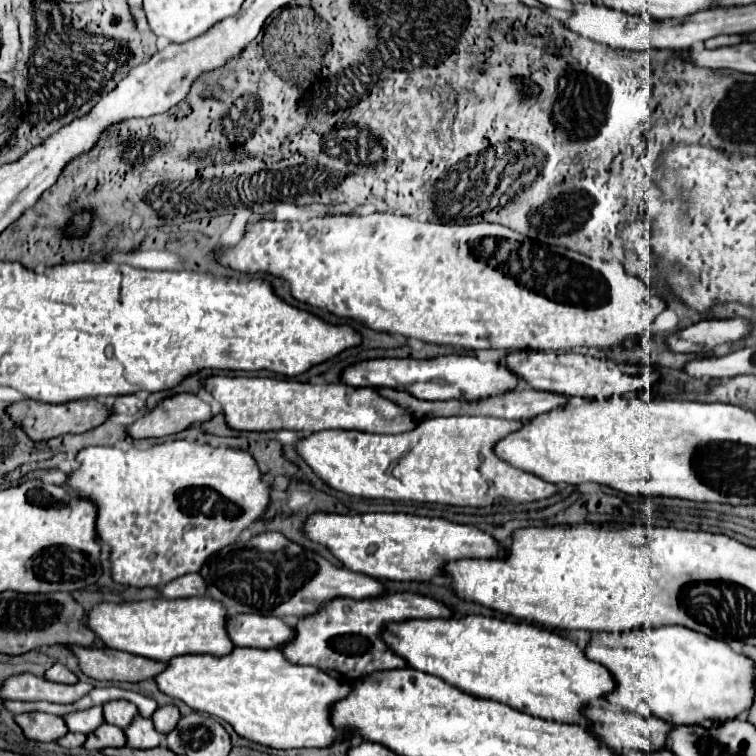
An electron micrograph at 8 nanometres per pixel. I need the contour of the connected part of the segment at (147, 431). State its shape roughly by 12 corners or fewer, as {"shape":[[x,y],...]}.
{"shape":[[178,394],[134,422],[132,438],[162,438],[212,420],[210,404]]}

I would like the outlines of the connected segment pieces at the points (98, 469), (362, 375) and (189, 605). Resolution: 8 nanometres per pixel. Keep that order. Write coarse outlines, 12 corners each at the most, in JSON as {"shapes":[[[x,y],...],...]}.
{"shapes":[[[88,446],[118,584],[164,586],[256,522],[244,450]],[[476,356],[378,358],[344,370],[350,386],[420,400],[484,400],[518,388]],[[212,598],[98,604],[108,648],[168,662],[230,654]]]}

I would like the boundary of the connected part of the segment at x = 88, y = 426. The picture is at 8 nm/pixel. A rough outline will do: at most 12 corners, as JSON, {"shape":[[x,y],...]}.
{"shape":[[98,400],[16,402],[12,420],[36,440],[84,434],[104,424]]}

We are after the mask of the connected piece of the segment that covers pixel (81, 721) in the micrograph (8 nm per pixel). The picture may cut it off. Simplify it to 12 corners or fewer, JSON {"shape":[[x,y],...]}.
{"shape":[[102,708],[64,714],[70,732],[90,734],[104,724]]}

